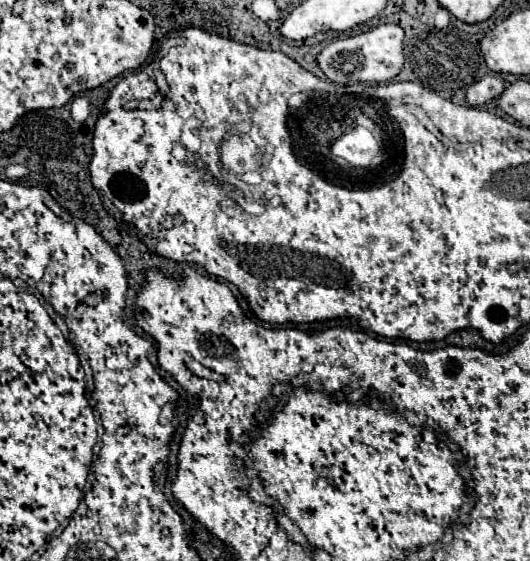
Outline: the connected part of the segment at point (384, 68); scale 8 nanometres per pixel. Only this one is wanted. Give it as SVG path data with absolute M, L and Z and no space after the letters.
M383 24L359 36L329 42L319 54L317 64L327 80L337 84L347 82L387 82L393 80L403 68L403 30L397 24Z

